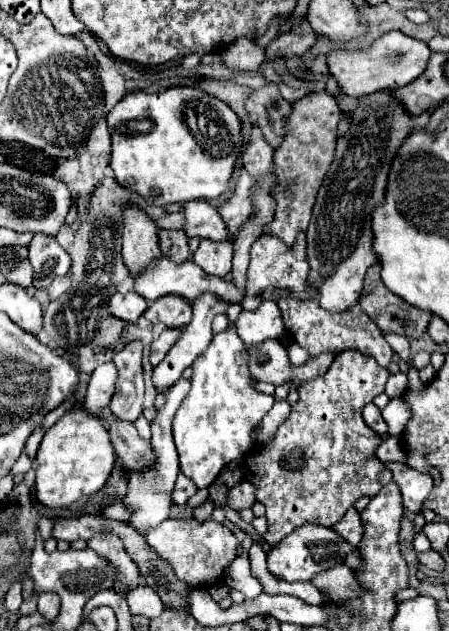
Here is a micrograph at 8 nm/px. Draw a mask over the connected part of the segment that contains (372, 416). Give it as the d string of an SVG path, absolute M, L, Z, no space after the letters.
M367 404L367 406L365 406L365 410L363 410L363 420L365 420L365 424L367 424L369 428L373 428L375 432L379 432L381 436L387 434L387 424L385 424L385 420L383 420L383 416L381 416L381 410L379 410L375 404Z

